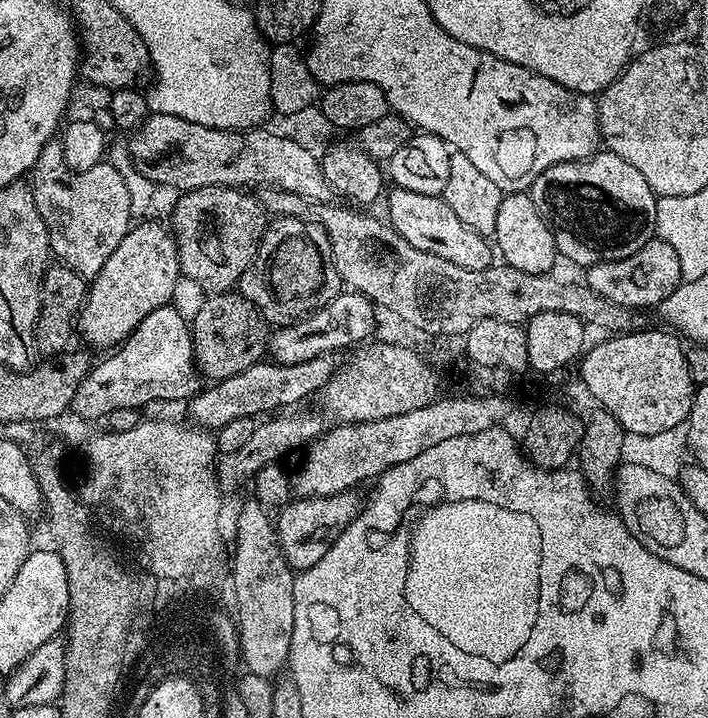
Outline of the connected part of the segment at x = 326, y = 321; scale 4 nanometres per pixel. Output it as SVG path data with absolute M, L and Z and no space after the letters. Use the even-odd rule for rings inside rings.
M341 291L329 304L323 304L315 312L309 312L290 324L277 327L269 335L267 351L275 363L297 364L310 358L318 358L327 352L339 353L340 348L355 349L363 345L369 339L367 336L375 330L376 312L378 313L377 305L361 292Z

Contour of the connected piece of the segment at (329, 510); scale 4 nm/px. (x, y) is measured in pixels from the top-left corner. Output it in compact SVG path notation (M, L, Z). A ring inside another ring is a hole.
M359 491L339 492L337 496L302 496L293 498L279 509L275 517L276 539L280 542L282 554L288 560L289 568L303 570L314 566L322 559L322 554L336 544L336 540L354 522L362 507Z

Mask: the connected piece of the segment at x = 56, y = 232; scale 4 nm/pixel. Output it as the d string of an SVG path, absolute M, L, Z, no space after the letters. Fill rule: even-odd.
M51 151L41 152L38 162L30 174L30 187L34 194L34 206L38 206L38 214L42 214L42 222L46 222L48 247L51 255L59 263L66 265L80 276L91 278L96 276L106 266L106 258L118 250L122 238L126 238L128 229L133 227L134 217L130 212L130 195L118 174L108 162L90 166L90 170L76 172L68 166L62 154L51 156Z

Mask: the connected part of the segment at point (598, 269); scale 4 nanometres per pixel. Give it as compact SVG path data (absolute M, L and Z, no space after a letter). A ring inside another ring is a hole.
M658 238L646 242L646 246L630 254L630 258L603 260L590 265L586 269L586 276L588 288L594 290L594 294L602 294L602 298L610 298L610 302L615 304L641 310L655 309L666 298L670 298L670 294L674 294L674 290L682 282L674 246Z

